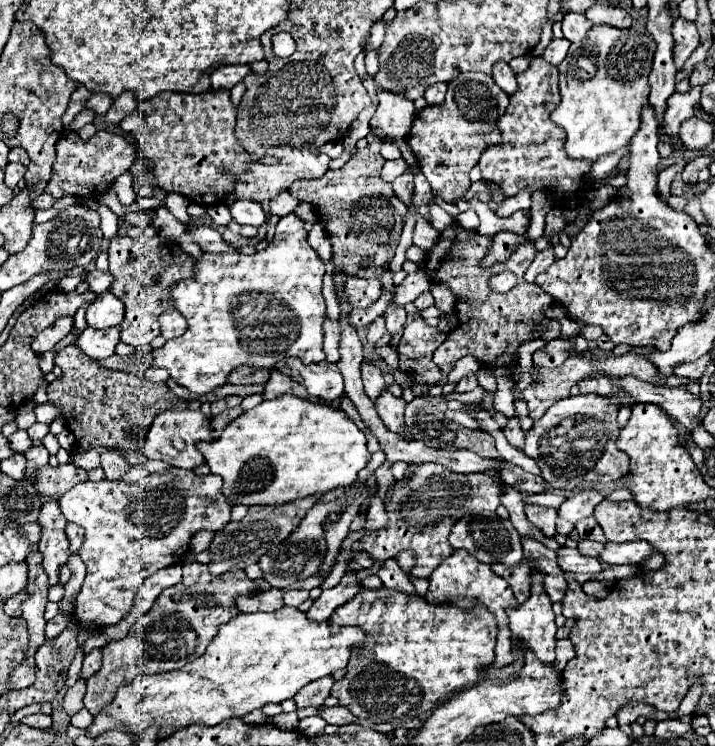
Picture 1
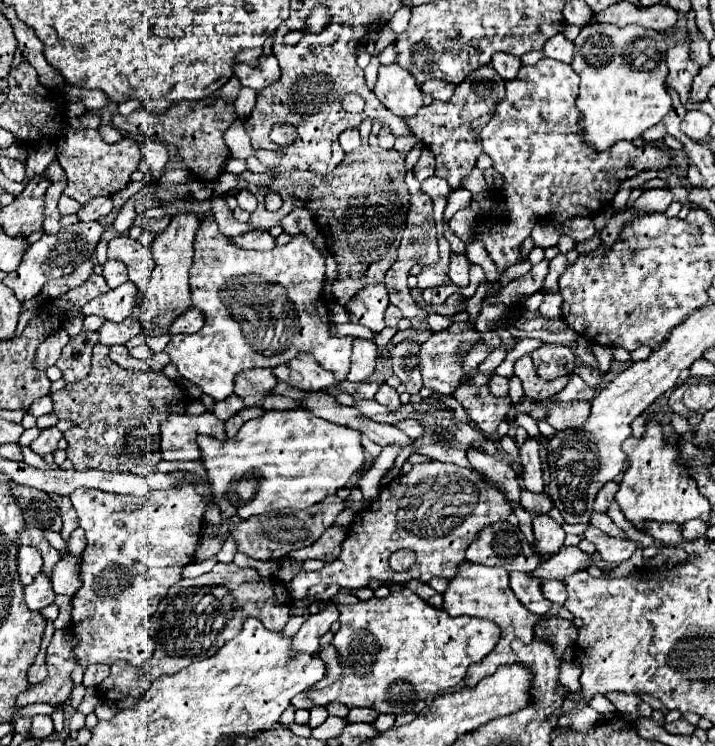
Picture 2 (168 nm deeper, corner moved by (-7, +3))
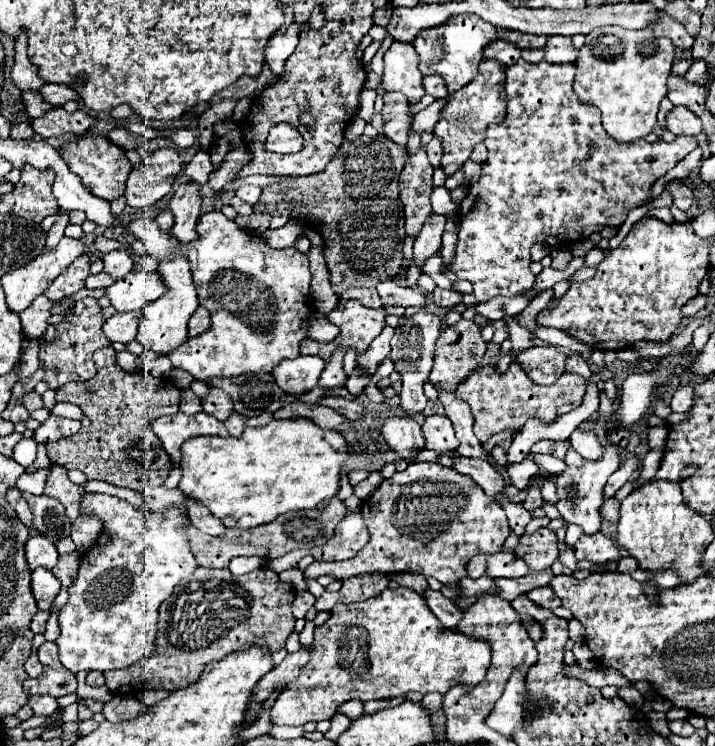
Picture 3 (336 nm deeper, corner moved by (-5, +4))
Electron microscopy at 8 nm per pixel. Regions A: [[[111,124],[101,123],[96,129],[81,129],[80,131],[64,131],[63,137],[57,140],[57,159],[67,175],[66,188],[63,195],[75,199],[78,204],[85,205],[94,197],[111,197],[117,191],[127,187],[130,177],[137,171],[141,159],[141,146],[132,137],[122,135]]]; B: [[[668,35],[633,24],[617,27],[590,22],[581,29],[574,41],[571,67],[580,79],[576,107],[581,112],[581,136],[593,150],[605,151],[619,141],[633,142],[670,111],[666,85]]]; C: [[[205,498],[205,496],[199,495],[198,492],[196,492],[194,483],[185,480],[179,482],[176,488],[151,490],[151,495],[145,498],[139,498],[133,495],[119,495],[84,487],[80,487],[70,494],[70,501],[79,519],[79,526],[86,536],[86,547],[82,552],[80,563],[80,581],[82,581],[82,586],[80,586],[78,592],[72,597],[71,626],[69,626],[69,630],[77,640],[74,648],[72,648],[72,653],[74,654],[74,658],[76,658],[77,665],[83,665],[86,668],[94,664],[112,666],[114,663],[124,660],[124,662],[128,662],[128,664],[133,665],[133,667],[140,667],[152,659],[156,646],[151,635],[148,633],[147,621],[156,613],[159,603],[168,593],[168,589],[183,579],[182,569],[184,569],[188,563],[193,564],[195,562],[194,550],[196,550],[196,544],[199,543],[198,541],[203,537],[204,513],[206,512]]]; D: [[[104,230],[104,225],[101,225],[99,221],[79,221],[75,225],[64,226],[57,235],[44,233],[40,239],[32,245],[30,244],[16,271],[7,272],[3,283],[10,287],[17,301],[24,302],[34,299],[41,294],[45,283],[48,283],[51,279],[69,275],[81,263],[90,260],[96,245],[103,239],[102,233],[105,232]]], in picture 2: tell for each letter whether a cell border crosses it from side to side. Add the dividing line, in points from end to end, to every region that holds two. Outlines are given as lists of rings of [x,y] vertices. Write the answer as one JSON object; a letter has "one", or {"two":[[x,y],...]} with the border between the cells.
{"A":{"two":[[97,127],[99,135],[108,143],[115,142],[124,136]]},"B":"one","C":"one","D":"one"}

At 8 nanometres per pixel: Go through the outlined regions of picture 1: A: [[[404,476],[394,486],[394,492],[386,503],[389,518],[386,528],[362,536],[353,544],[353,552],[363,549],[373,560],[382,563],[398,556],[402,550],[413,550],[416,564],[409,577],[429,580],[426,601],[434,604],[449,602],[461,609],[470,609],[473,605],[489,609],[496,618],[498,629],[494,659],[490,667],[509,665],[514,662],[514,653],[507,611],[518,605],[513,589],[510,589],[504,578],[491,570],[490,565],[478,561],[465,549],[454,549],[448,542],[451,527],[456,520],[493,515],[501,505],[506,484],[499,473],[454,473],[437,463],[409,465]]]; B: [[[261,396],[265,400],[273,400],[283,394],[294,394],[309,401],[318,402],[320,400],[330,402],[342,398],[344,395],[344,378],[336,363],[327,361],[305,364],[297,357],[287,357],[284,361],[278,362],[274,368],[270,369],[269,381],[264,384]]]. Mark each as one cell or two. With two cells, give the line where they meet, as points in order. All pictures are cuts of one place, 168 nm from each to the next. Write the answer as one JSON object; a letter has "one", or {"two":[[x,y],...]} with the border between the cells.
{"A":{"two":[[453,548],[452,552],[432,570],[428,578]]},"B":{"two":[[274,367],[294,381],[297,381],[309,394],[320,399]]}}

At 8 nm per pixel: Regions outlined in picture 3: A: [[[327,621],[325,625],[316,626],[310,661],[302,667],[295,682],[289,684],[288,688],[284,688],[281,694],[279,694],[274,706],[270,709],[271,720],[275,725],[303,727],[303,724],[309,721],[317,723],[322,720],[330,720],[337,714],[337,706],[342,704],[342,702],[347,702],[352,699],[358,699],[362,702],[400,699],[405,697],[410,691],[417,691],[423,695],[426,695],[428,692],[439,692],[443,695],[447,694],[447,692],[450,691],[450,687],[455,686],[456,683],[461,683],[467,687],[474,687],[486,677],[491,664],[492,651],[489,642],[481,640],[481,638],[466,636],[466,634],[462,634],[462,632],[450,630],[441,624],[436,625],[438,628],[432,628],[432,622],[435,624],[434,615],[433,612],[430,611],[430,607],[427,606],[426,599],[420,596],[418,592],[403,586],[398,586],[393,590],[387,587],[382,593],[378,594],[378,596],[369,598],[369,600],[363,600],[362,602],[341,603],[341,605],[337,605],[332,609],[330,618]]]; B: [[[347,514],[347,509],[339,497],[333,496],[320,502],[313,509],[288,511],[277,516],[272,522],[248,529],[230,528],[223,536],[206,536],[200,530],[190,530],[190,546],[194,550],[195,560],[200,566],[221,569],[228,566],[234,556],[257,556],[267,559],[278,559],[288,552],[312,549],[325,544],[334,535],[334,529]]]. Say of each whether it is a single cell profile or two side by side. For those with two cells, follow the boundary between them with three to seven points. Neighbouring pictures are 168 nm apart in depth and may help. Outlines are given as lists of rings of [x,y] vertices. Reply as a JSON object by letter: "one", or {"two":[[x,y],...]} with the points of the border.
{"A":"one","B":"one"}

